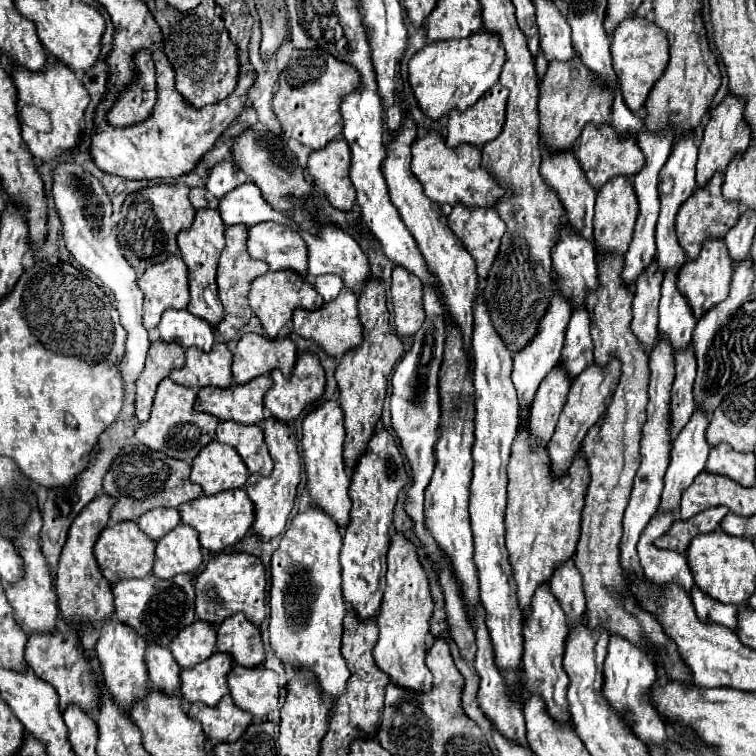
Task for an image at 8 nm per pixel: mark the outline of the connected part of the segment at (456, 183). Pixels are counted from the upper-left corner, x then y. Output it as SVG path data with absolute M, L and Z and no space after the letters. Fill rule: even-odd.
M431 130L425 136L417 138L411 146L413 160L411 160L411 172L421 180L425 194L437 202L437 204L457 204L463 202L467 206L493 206L497 198L503 196L503 190L493 182L487 170L481 168L481 150L471 144L459 144L457 148L449 148L445 144L445 138Z

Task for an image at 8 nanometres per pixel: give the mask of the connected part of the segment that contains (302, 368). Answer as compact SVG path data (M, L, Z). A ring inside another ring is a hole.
M313 352L297 354L297 362L295 362L289 378L285 378L279 370L273 370L271 380L273 380L273 384L267 390L263 402L265 402L265 408L271 412L271 416L275 416L277 420L283 420L283 422L295 420L301 414L301 410L307 404L311 404L313 400L321 398L323 390L325 390L325 372L323 372L323 366L321 366L317 354L313 354Z

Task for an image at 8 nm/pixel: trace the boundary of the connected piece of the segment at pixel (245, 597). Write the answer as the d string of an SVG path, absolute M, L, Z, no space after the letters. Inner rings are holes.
M231 552L231 554L215 554L205 570L195 578L195 614L197 620L209 620L209 624L219 626L227 616L235 612L243 612L253 624L261 624L265 618L265 568L261 560L253 554Z

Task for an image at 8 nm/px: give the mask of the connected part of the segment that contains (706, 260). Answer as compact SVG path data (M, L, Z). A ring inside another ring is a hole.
M707 240L703 244L703 250L701 250L699 258L693 260L693 262L687 262L683 266L683 270L679 270L677 290L687 298L689 306L693 310L693 316L699 320L705 312L715 308L715 304L725 300L725 296L729 294L731 276L733 276L733 262L727 254L725 244L721 240Z

